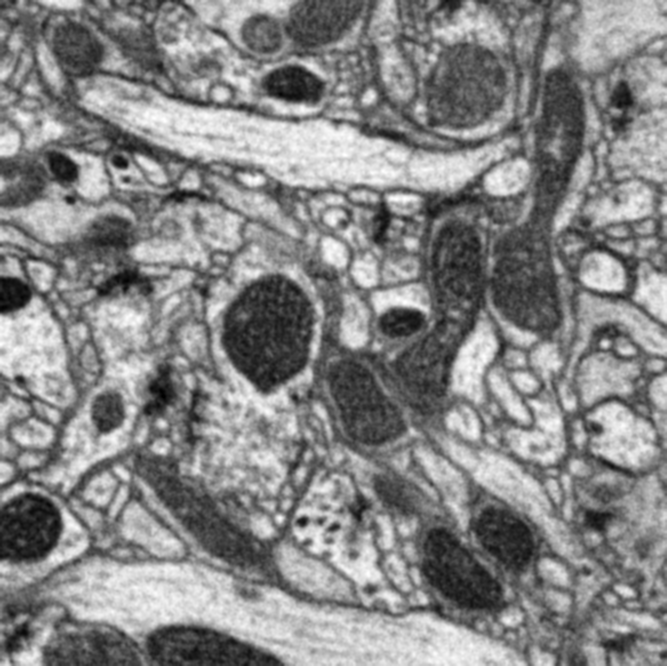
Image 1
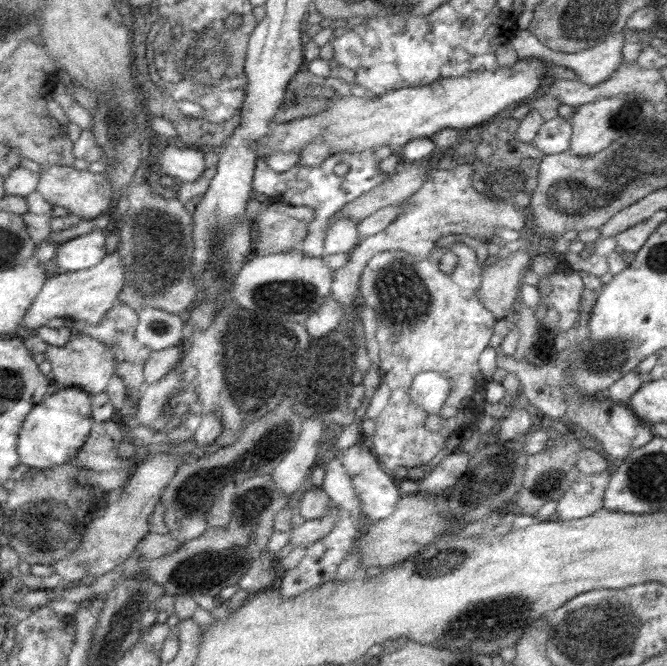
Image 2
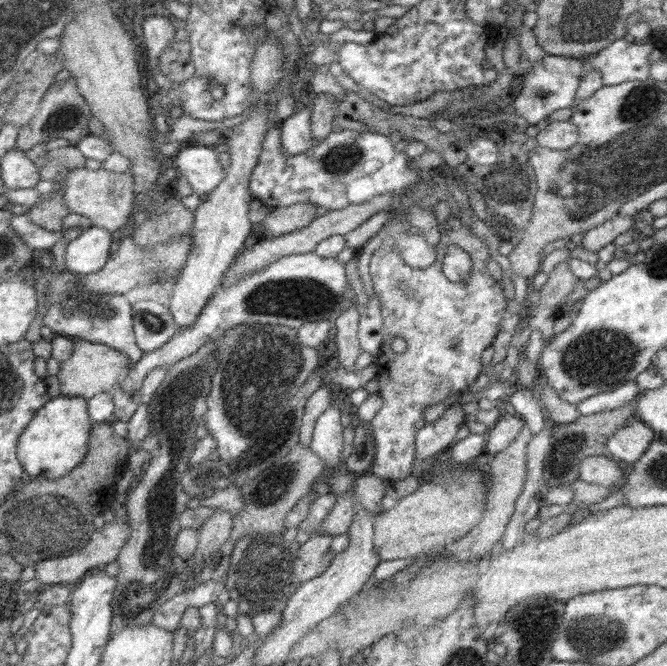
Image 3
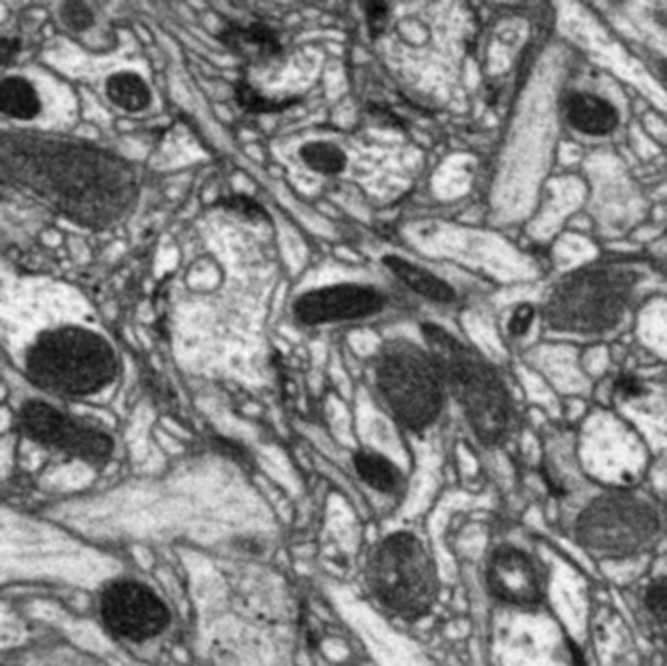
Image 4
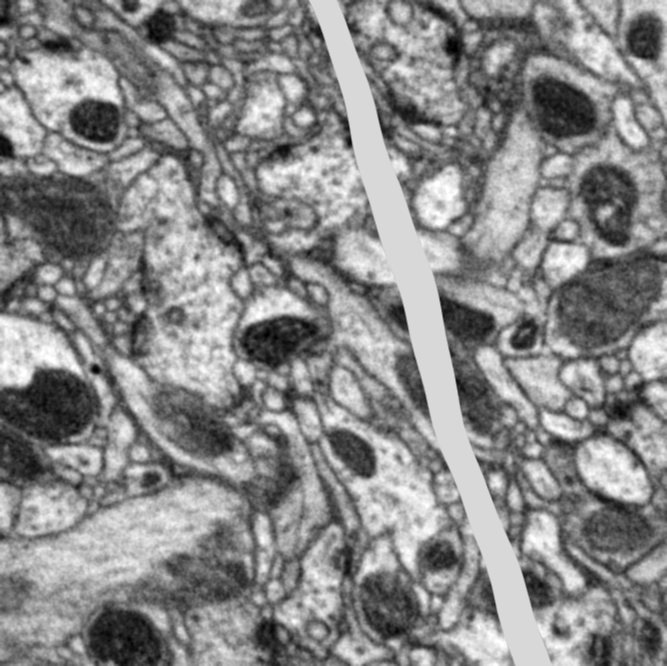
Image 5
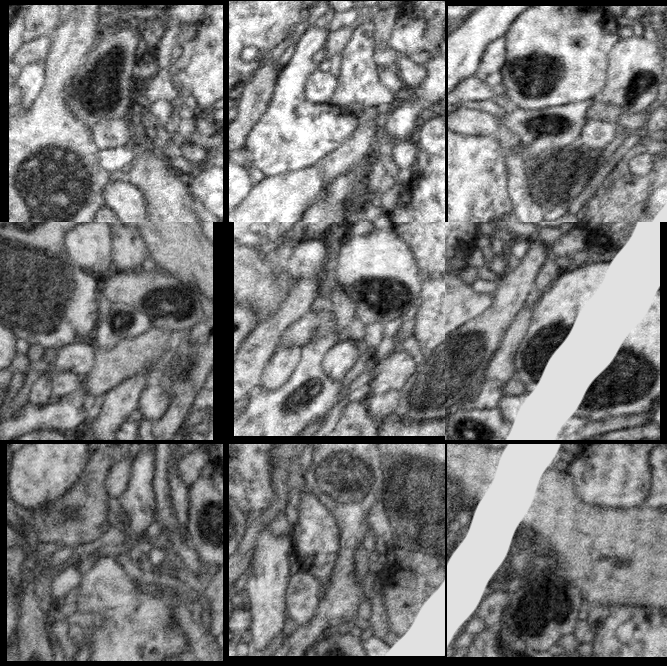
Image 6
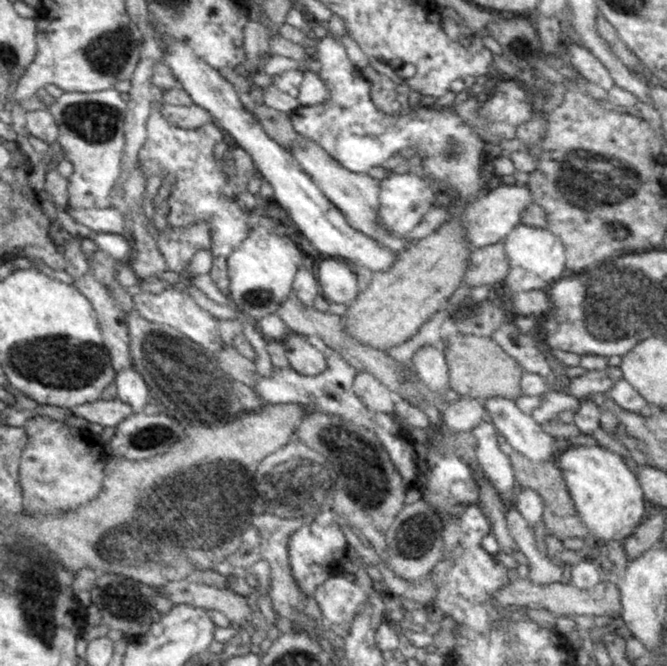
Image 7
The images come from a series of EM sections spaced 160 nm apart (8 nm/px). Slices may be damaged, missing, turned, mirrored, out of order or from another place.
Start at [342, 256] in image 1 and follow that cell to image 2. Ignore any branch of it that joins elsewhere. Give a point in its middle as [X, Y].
[342, 236]

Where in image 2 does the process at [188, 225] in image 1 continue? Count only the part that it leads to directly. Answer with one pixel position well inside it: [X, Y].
[446, 204]

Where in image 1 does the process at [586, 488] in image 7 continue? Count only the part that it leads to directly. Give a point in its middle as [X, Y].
[618, 437]

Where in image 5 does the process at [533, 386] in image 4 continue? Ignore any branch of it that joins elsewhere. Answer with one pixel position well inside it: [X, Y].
[563, 428]

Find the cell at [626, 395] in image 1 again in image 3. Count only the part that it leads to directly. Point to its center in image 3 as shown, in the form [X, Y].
[93, 368]

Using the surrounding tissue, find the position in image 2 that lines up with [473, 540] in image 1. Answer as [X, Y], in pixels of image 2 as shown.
[212, 516]

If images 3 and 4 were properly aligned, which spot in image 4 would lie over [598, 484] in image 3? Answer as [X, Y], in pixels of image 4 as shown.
[68, 484]

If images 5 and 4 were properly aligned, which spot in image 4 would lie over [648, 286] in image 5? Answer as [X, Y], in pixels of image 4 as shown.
[651, 281]

